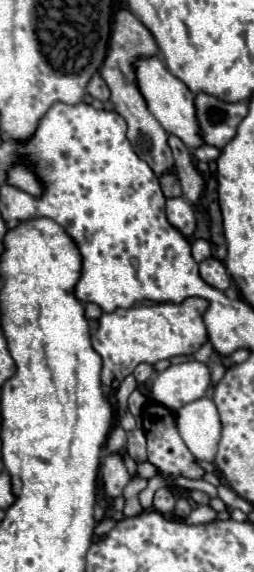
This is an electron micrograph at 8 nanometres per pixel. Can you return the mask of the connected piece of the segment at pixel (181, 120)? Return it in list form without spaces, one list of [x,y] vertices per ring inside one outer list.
[[[149,57],[149,59],[139,59],[137,61],[137,77],[139,77],[139,89],[149,105],[149,111],[155,115],[155,119],[163,125],[163,129],[169,135],[179,137],[189,149],[197,149],[201,145],[205,145],[203,135],[201,135],[201,127],[197,121],[197,109],[195,109],[195,95],[187,89],[187,85],[183,85],[183,81],[179,81],[177,77],[173,77],[163,61],[159,57]]]

